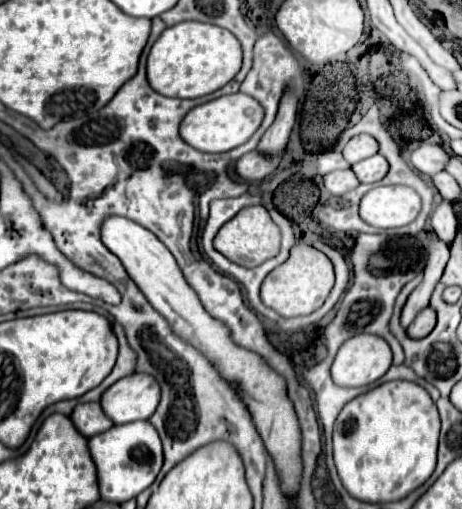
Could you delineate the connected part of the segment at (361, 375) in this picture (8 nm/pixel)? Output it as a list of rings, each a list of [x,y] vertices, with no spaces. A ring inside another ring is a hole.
[[[359,333],[339,347],[331,367],[331,377],[343,387],[371,385],[387,373],[391,357],[391,347],[383,337]]]

